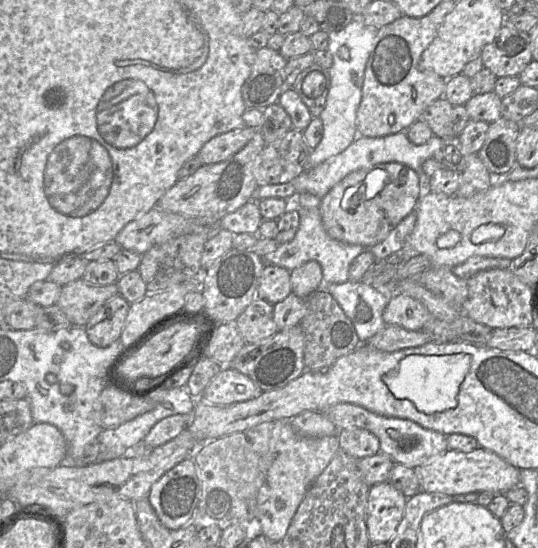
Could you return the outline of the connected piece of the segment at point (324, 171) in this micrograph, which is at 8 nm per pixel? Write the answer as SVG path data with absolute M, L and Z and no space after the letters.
M401 131L383 137L357 136L357 138L340 154L333 156L315 168L304 170L299 176L291 181L297 193L310 193L323 198L338 182L348 174L369 168L371 166L397 162L412 168L418 175L424 189L429 190L429 177L422 169L422 165L428 158L433 158L436 150L443 147L446 142L440 137L433 135L425 144L413 144L406 132Z

